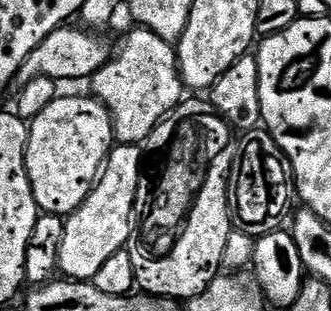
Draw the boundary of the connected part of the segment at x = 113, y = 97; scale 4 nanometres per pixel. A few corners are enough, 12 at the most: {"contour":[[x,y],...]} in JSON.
{"contour":[[135,28],[91,75],[116,143],[185,98],[176,47]]}

